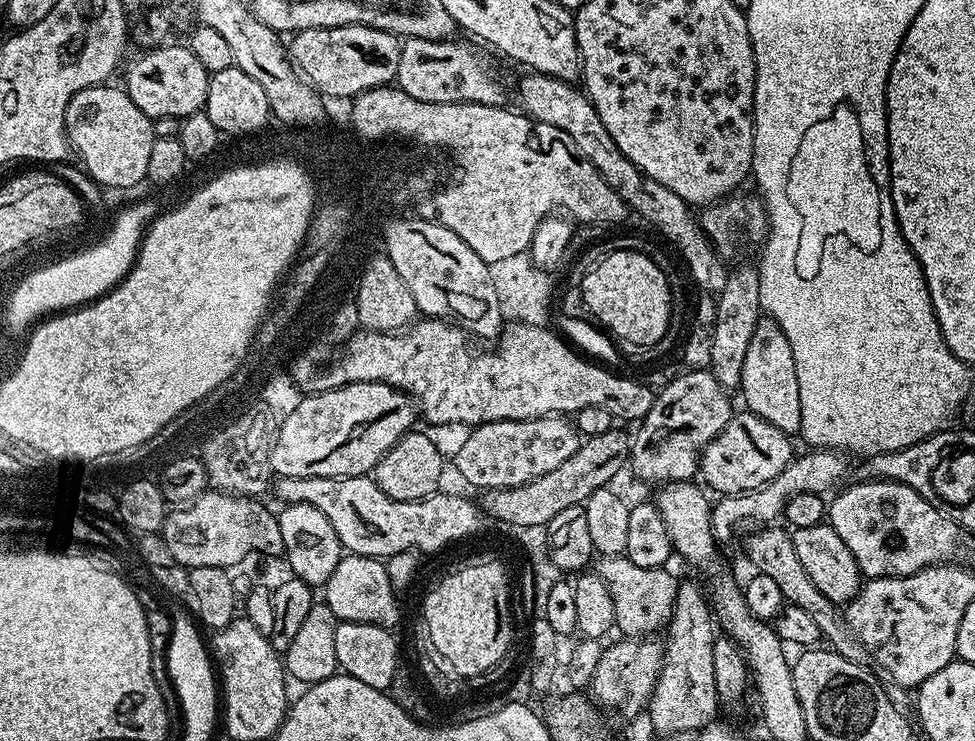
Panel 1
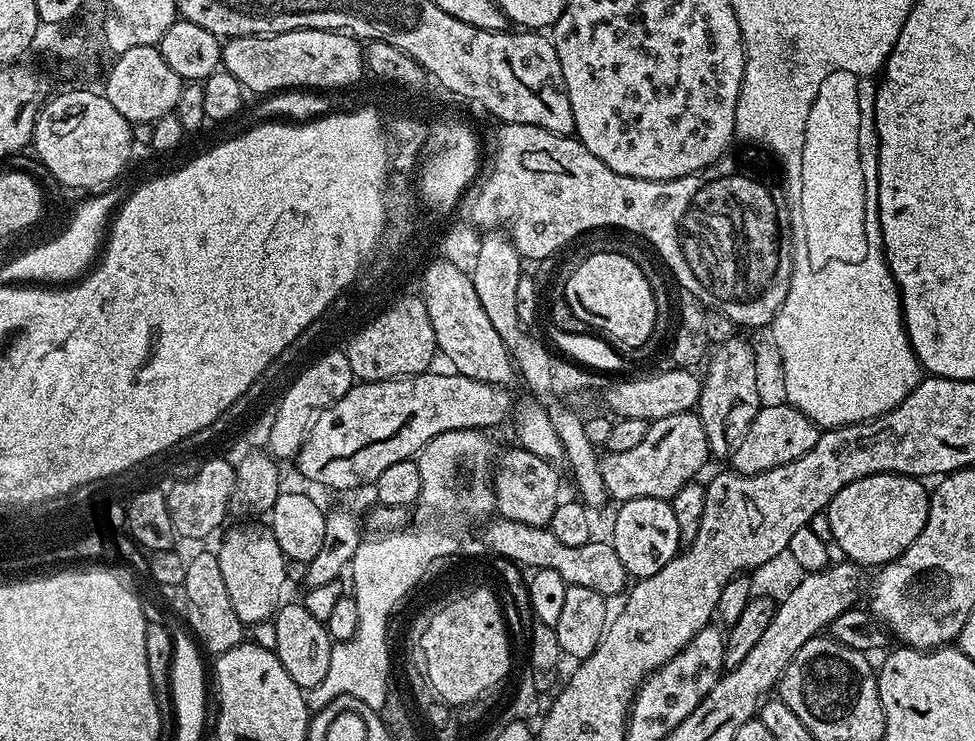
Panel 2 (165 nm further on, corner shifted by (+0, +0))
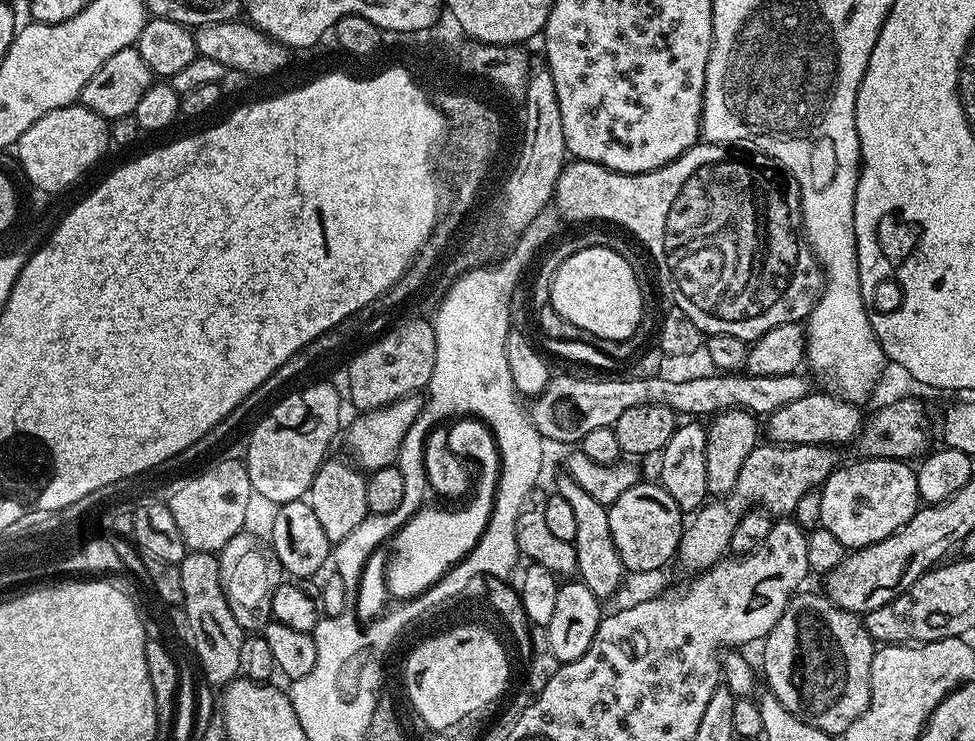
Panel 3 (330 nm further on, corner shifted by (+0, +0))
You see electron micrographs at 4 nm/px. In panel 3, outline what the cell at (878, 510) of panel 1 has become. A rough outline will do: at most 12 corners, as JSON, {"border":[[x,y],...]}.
{"border":[[856,458],[828,475],[819,527],[846,550],[890,538],[922,501],[916,469]]}

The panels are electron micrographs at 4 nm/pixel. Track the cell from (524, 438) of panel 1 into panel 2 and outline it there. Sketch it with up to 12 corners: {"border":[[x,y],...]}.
{"border":[[511,447],[490,472],[495,511],[546,528],[557,465]]}

